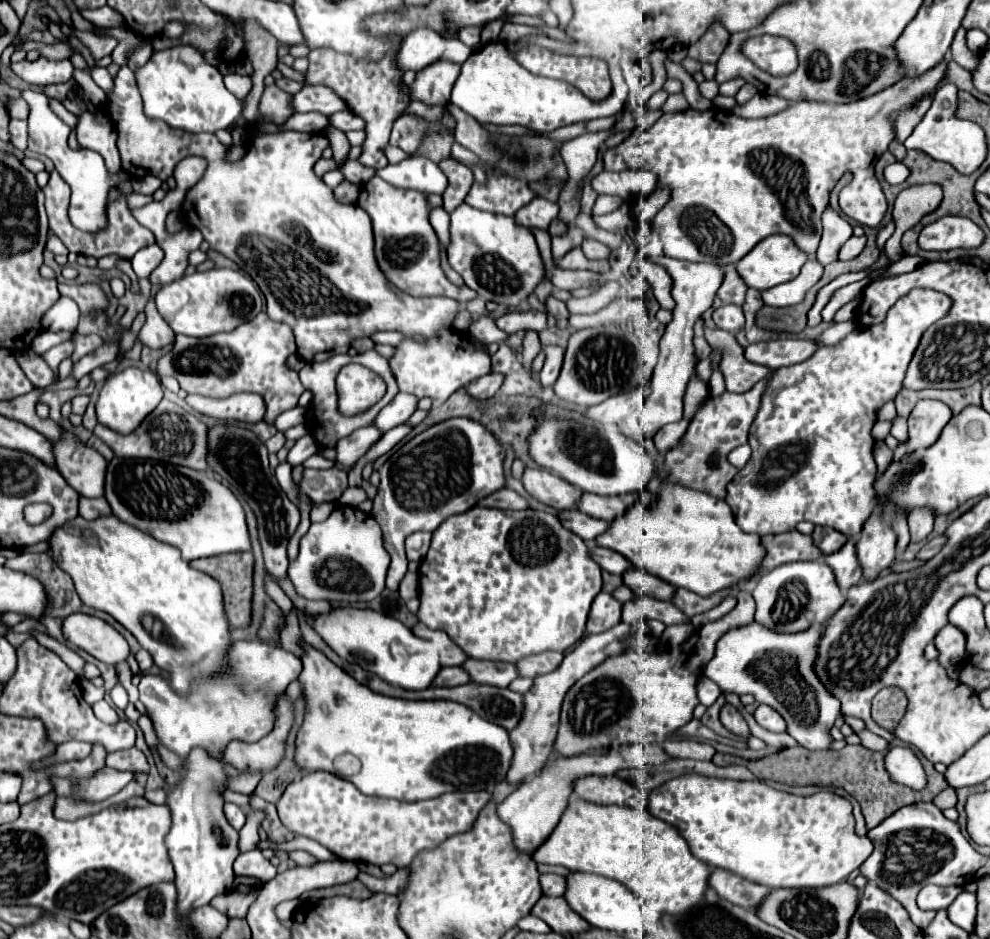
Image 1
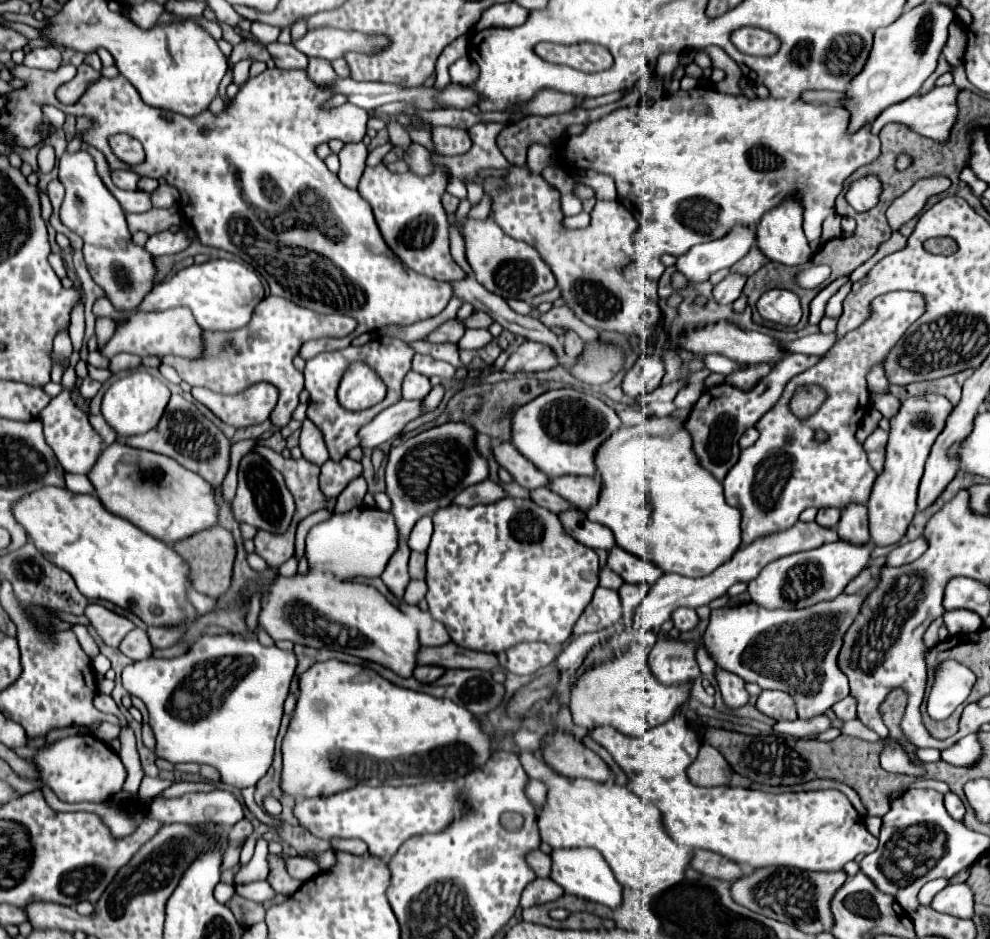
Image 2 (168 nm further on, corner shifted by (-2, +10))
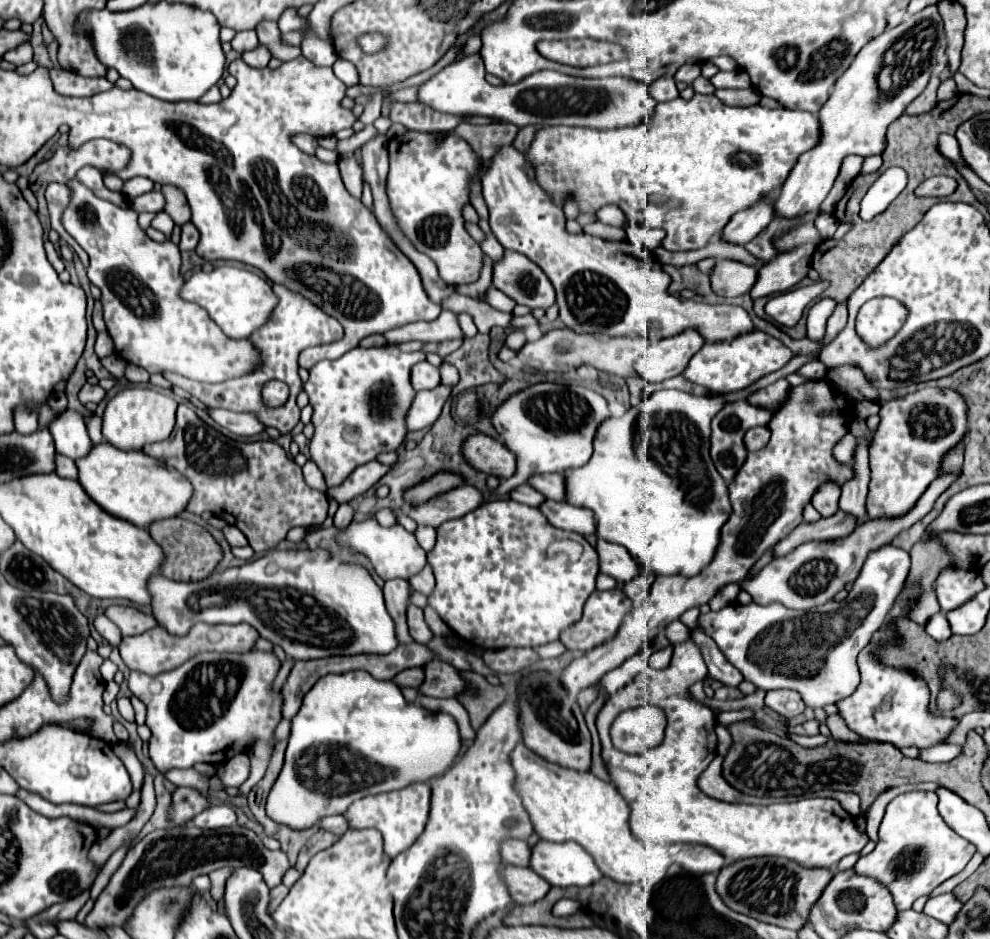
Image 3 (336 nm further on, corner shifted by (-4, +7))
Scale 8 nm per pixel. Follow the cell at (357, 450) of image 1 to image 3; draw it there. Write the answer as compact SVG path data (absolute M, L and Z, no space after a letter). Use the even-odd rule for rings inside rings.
M436 386L432 390L422 390L414 396L414 402L410 406L410 412L406 414L406 428L408 432L416 432L422 428L428 428L436 422L436 418L442 412L442 406L446 398L450 396L452 388L448 386Z

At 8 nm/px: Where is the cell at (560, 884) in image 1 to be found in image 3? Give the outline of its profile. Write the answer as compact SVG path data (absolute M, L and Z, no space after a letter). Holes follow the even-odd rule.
M504 840L500 854L512 866L528 866L530 868L530 852L532 848L522 840Z

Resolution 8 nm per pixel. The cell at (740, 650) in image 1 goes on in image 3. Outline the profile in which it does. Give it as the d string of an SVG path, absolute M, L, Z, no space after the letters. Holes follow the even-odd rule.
M886 544L870 552L850 594L842 602L832 600L810 610L790 610L782 604L730 604L718 612L702 614L698 624L718 644L728 662L756 688L766 692L778 688L796 690L808 708L824 708L856 690L860 680L856 656L868 644L872 632L882 626L908 572L910 554ZM848 604L850 612L842 614Z

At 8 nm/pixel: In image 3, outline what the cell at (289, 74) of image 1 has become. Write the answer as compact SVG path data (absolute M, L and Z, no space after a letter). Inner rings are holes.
M338 58L333 67L334 74L346 86L353 86L359 83L359 76L356 67L349 61Z

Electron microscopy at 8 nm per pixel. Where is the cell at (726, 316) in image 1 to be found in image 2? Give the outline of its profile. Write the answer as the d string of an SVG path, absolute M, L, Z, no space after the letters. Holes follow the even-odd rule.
M728 273L718 285L714 285L714 299L720 305L732 305L742 295L742 289L744 289L746 279L748 279L746 275Z

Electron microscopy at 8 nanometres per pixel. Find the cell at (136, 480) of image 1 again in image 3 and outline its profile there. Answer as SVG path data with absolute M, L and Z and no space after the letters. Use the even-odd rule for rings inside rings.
M104 442L94 446L90 456L78 460L76 466L80 472L78 482L100 508L140 528L150 528L150 524L158 520L180 516L194 494L186 476L182 476L176 468L154 460L142 450L118 450L116 446Z

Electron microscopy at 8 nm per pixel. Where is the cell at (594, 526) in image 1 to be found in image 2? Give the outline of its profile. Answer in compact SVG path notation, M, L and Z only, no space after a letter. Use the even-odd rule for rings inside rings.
M546 487L532 489L532 491L530 491L530 499L532 499L536 505L540 505L540 507L550 509L552 513L560 513L560 511L564 511L564 509L570 509L570 503L568 503L568 501L564 501L560 495L552 493L552 491L546 489Z

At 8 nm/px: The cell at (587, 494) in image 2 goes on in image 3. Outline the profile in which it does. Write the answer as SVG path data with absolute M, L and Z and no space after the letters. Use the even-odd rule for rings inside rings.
M542 474L528 480L532 488L542 492L550 500L564 502L566 500L566 480L564 474Z

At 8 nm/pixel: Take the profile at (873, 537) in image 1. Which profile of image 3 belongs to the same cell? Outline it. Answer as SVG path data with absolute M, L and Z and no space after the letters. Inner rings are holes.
M924 388L904 398L884 402L880 408L880 424L870 446L868 518L894 518L910 512L928 484L938 476L940 458L964 438L966 430L966 404L954 390Z

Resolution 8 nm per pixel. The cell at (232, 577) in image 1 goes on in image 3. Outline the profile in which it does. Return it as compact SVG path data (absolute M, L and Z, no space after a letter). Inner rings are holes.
M170 518L170 520L162 520L150 526L148 530L154 538L154 542L158 546L162 546L166 560L162 566L162 574L170 580L176 582L200 582L204 578L208 578L214 568L220 564L220 560L224 558L220 544L216 542L216 538L202 528L200 524L194 524L190 520L184 518Z

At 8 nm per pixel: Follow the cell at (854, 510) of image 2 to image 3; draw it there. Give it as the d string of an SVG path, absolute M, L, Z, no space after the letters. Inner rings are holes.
M858 440L858 448L854 454L854 472L856 472L854 478L842 486L840 510L854 516L856 522L860 524L866 520L866 492L868 492L868 480L870 480L868 448L862 440Z

